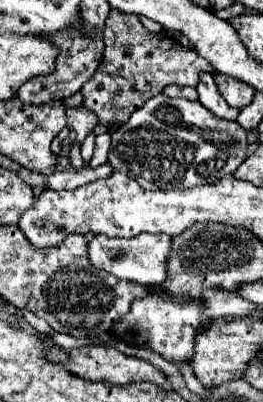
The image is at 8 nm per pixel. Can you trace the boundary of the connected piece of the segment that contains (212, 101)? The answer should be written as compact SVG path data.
M201 73L199 75L199 83L197 83L197 93L199 93L199 101L203 107L207 107L209 111L213 111L217 117L223 119L235 119L239 115L239 109L233 109L227 105L227 101L219 95L215 83L213 83L213 75L211 73Z

